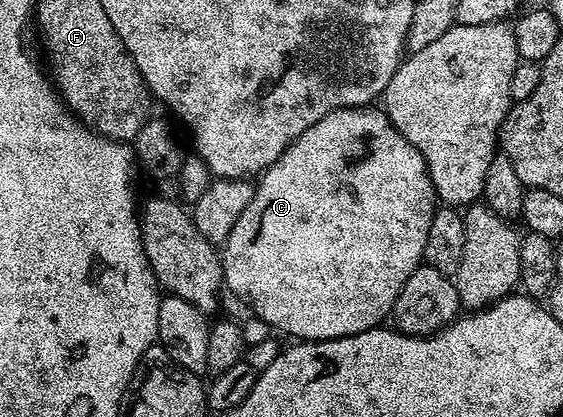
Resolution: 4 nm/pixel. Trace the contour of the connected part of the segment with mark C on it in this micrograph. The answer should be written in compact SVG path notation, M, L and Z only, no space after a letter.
M373 106L345 107L324 116L312 129L308 129L284 152L268 170L262 172L254 188L248 209L240 213L240 221L232 225L226 242L220 251L222 277L227 292L239 295L251 308L253 314L261 317L275 332L295 335L298 341L317 341L319 339L347 339L350 335L364 333L368 329L387 322L396 301L404 289L404 281L412 277L417 267L423 266L424 245L428 241L428 229L436 210L436 196L432 177L426 168L424 157L394 128L385 110L373 111Z

